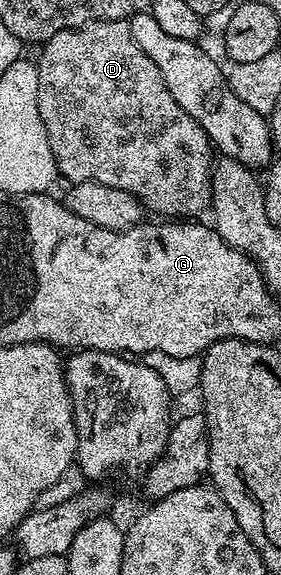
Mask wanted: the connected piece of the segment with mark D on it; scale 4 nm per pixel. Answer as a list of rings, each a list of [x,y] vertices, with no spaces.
[[[117,17],[114,19],[101,19],[98,23],[88,23],[85,27],[75,27],[62,33],[54,33],[48,42],[43,44],[44,51],[38,58],[36,68],[38,69],[38,113],[42,117],[42,125],[46,129],[46,137],[50,141],[50,153],[54,153],[57,172],[64,175],[72,183],[84,183],[92,179],[95,183],[110,185],[114,189],[122,189],[130,193],[149,212],[157,211],[160,217],[196,217],[199,211],[207,212],[212,201],[212,164],[214,162],[214,148],[212,142],[208,140],[208,135],[170,97],[170,89],[166,89],[166,81],[162,81],[162,73],[158,73],[158,65],[142,53],[138,41],[134,41],[132,24],[127,18]]]

